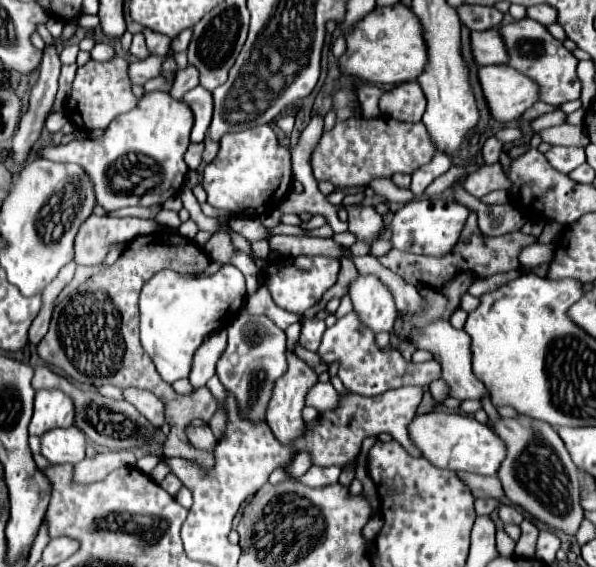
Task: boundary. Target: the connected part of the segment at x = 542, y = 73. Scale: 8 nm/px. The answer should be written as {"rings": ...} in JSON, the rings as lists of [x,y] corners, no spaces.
{"rings":[[[530,17],[520,21],[512,21],[500,27],[502,39],[506,39],[506,51],[510,59],[506,61],[508,67],[514,67],[522,75],[528,75],[540,87],[540,101],[550,105],[562,105],[572,99],[580,99],[580,81],[576,77],[578,59],[562,45],[562,41],[554,39],[542,23],[536,23]]]}

